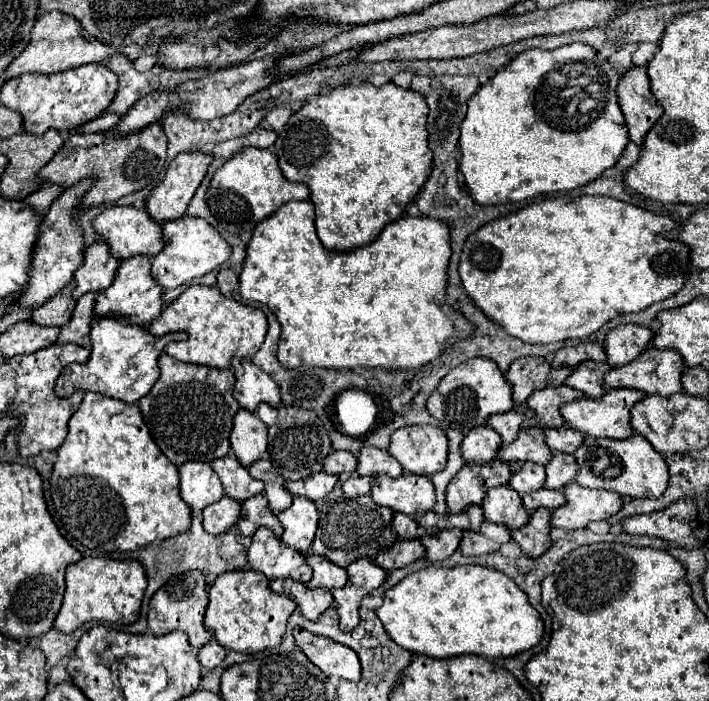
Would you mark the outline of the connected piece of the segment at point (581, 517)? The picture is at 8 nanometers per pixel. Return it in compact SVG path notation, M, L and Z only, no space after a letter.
M576 482L564 486L566 504L552 512L552 526L564 530L586 528L590 522L606 520L622 508L622 496L608 490L582 488Z

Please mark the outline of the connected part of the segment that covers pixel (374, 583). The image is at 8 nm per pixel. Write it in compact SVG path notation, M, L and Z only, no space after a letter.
M368 558L356 560L356 564L350 564L346 572L350 576L348 584L344 588L332 590L332 596L334 596L338 618L340 618L340 628L352 630L360 622L358 618L360 600L384 582L386 572L374 562L370 562Z

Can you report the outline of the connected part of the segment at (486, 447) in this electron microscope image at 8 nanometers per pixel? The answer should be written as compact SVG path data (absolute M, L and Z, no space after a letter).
M488 426L472 428L462 440L462 456L468 464L486 464L496 456L502 438Z

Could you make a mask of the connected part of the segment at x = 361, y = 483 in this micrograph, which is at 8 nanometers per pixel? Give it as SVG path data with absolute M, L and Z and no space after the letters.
M352 474L352 476L342 484L342 490L344 490L344 494L346 494L348 498L356 498L356 496L370 494L370 490L372 490L372 478Z

